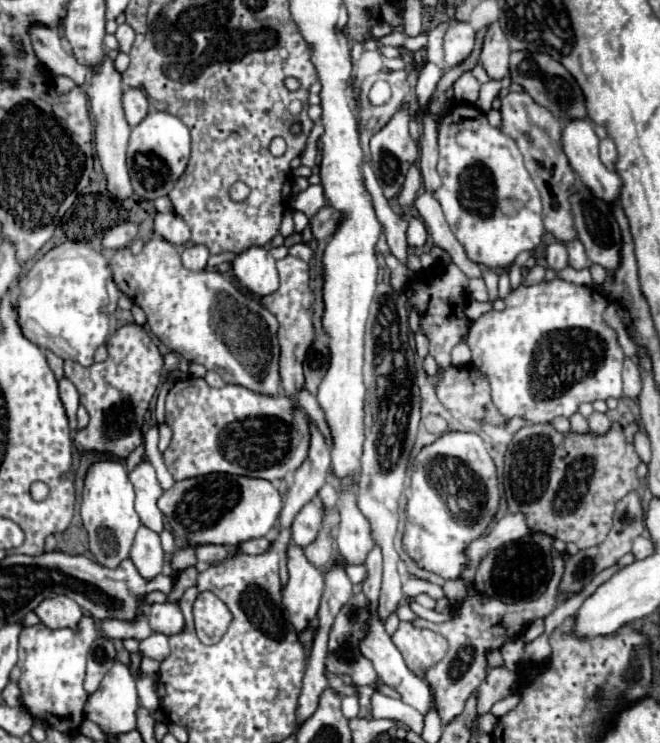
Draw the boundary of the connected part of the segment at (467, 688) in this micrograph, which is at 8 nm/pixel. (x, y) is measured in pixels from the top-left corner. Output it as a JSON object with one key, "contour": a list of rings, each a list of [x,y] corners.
{"contour":[[[557,555],[557,557],[553,557],[553,577],[549,581],[549,587],[537,601],[523,601],[523,603],[509,605],[499,599],[479,595],[479,591],[475,591],[475,589],[469,589],[467,595],[463,597],[463,601],[451,611],[451,617],[445,623],[431,623],[423,617],[415,617],[415,621],[413,621],[415,627],[431,629],[449,641],[449,651],[447,651],[445,659],[441,659],[435,667],[431,667],[423,673],[423,677],[429,681],[429,685],[435,691],[437,713],[443,721],[449,721],[455,715],[459,715],[463,711],[463,703],[477,691],[479,683],[485,679],[487,669],[489,669],[487,655],[493,649],[501,649],[509,639],[519,637],[531,621],[545,619],[555,609],[555,593],[557,593],[561,575],[563,575],[563,557]]]}

